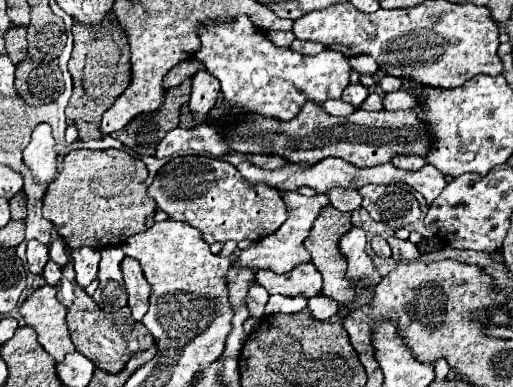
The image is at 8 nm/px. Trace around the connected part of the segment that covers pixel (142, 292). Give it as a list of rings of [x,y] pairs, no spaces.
[[[125,257],[121,261],[121,271],[123,271],[125,287],[129,293],[129,307],[133,311],[133,317],[135,317],[135,321],[141,321],[143,315],[147,313],[151,285],[147,285],[147,279],[143,277],[141,265],[131,257]]]

